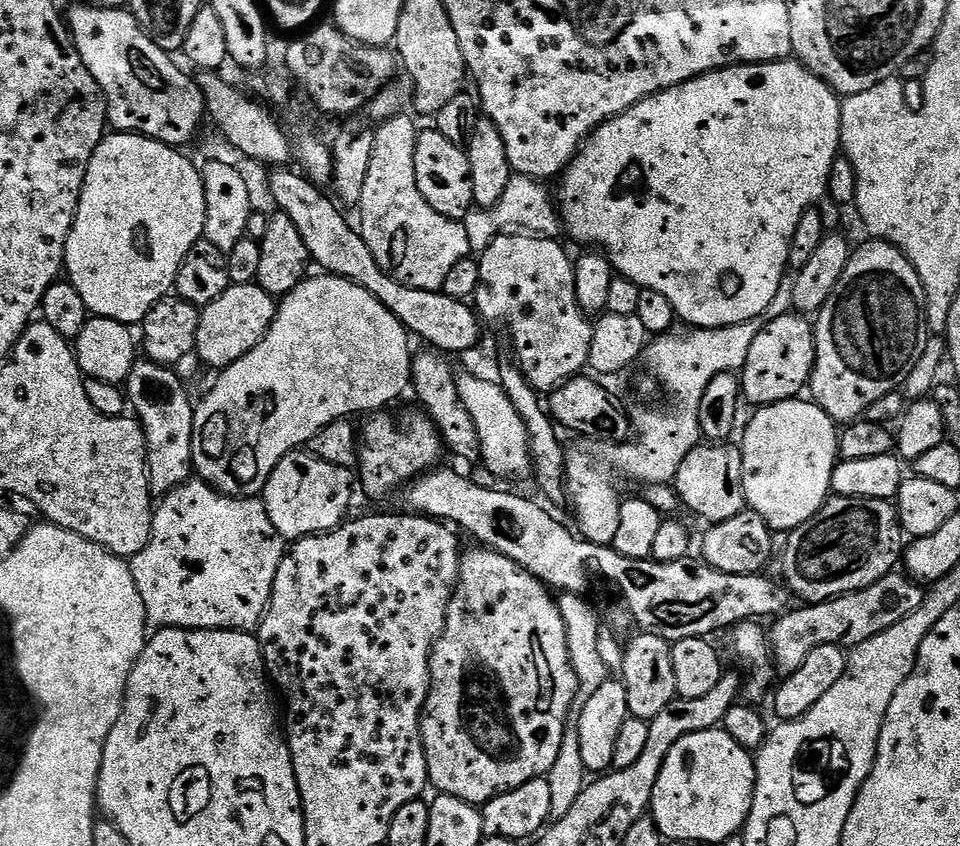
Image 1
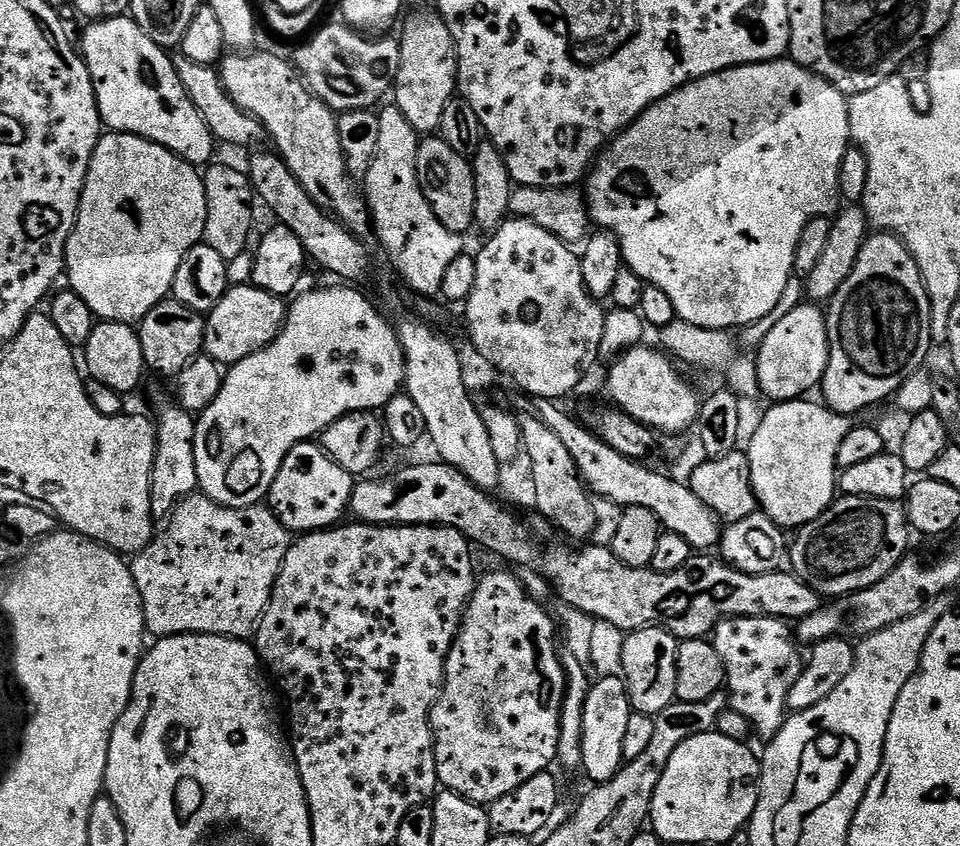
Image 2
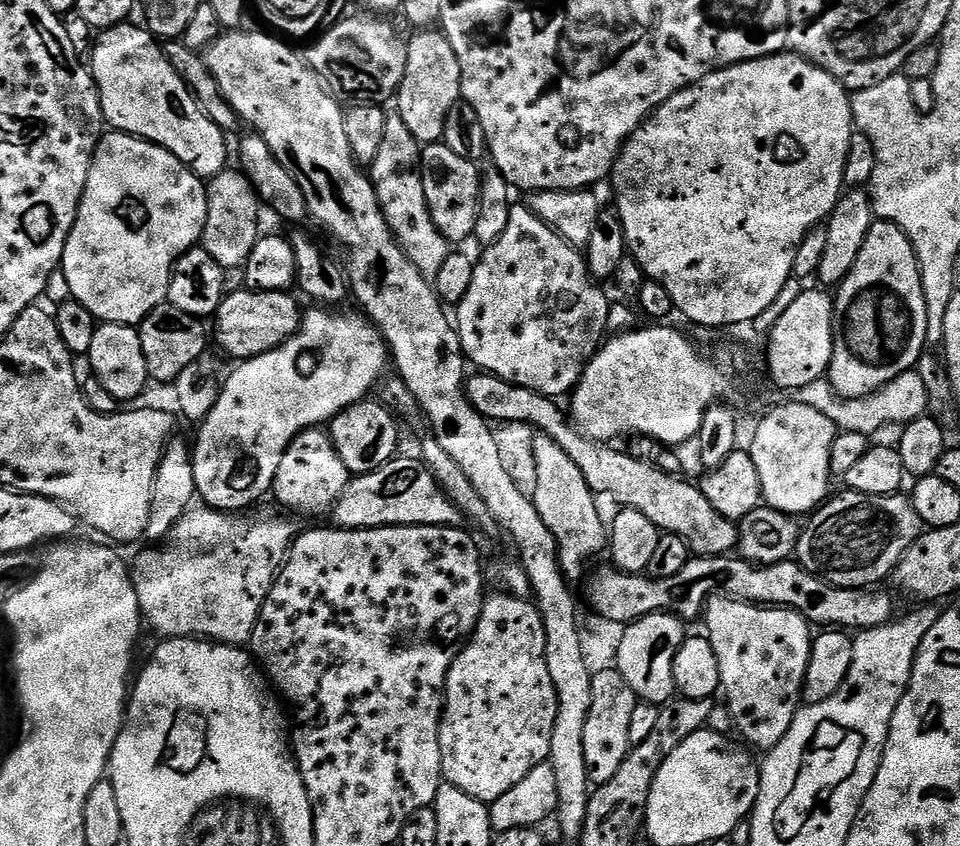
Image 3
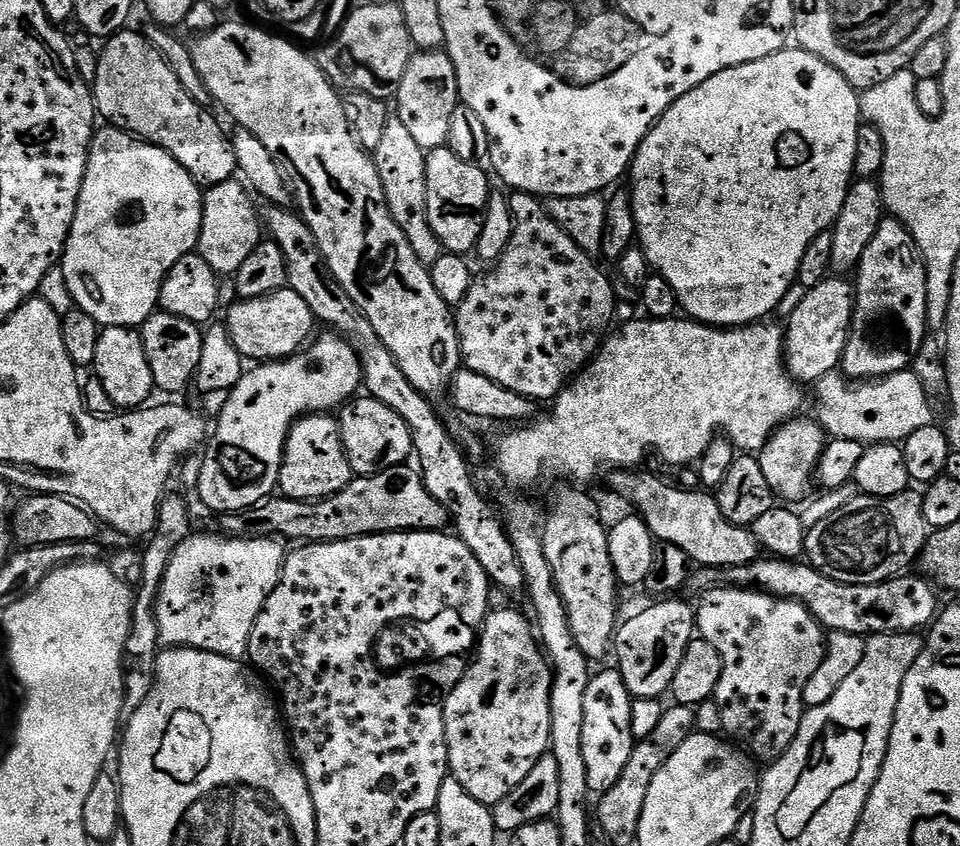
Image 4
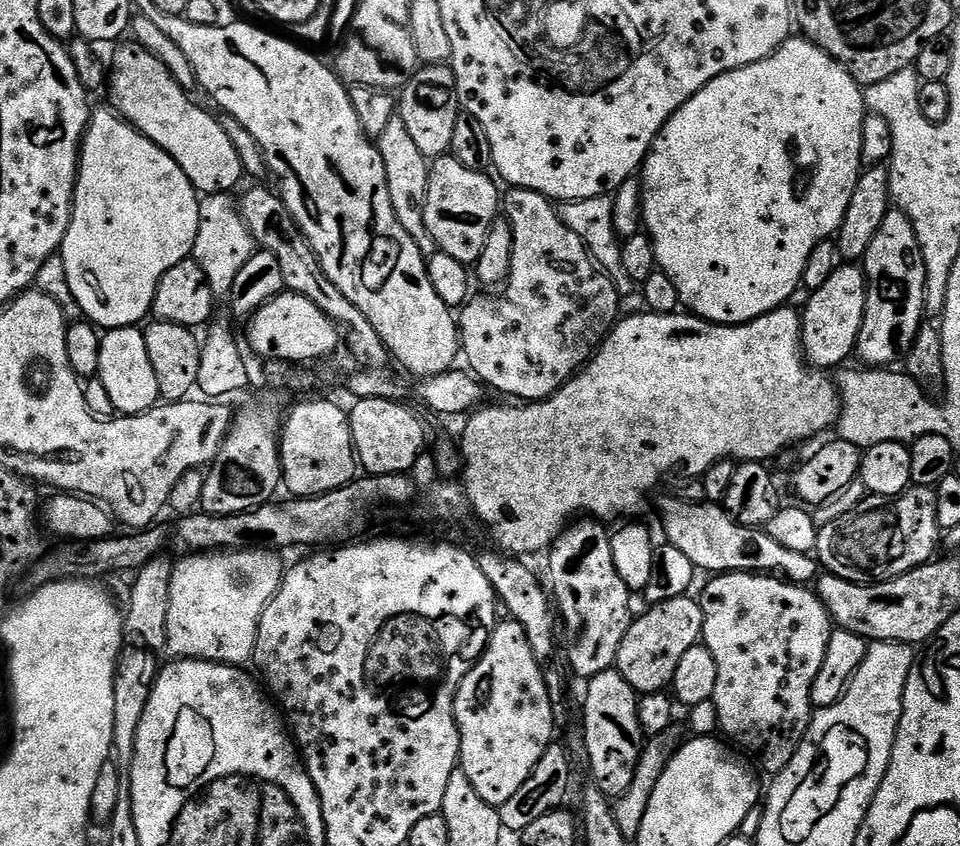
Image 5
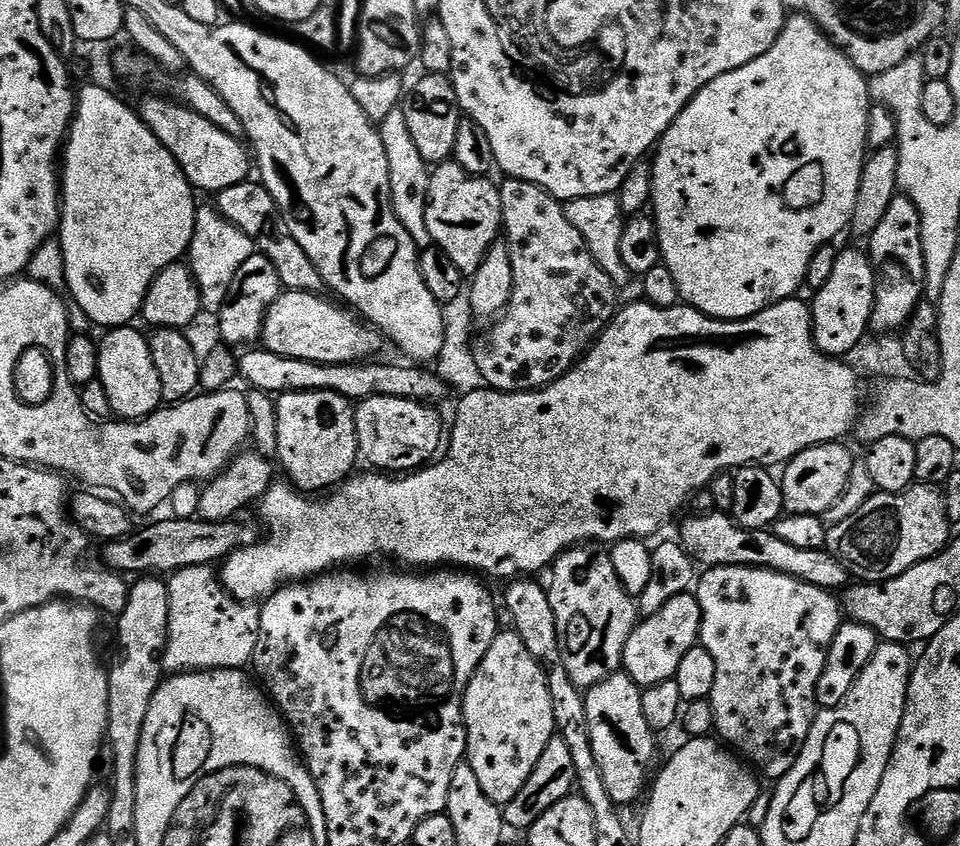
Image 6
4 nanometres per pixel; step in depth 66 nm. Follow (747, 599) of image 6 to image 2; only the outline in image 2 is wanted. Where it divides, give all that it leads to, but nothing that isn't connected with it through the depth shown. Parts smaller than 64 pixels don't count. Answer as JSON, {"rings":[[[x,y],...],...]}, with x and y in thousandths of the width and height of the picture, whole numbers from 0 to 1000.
{"rings":[[[759,728],[742,743],[740,759],[748,768],[748,778],[752,778],[757,836],[773,844],[786,869],[789,865],[795,872],[808,870],[819,850],[823,811],[833,800],[835,788],[835,771],[833,775],[826,743],[818,734],[801,728]]]}

